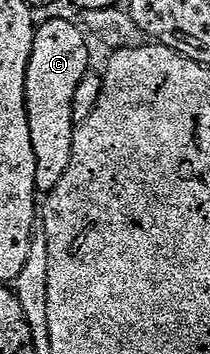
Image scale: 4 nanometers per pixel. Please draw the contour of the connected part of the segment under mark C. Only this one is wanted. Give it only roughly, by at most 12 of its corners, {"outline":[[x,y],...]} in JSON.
{"outline":[[39,23],[26,71],[36,189],[64,178],[87,33]]}

